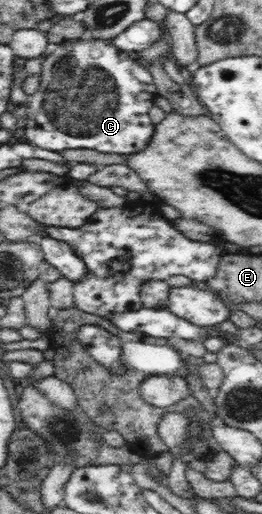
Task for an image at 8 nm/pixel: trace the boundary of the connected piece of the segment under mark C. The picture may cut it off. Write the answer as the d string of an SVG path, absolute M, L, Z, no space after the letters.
M82 38L49 46L42 61L40 87L28 97L24 137L30 144L50 151L89 149L105 154L131 154L142 151L152 139L154 124L148 111L158 96L151 72L135 58L101 39Z

